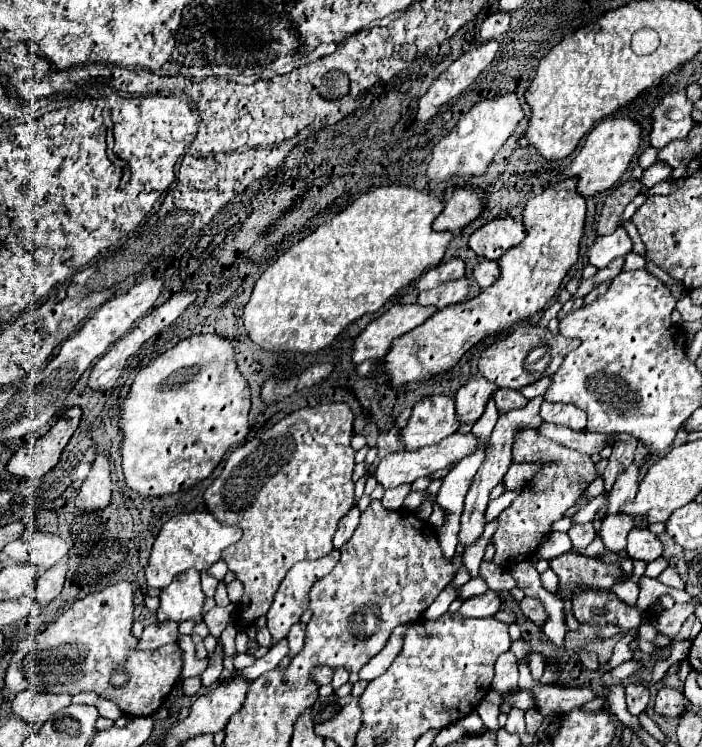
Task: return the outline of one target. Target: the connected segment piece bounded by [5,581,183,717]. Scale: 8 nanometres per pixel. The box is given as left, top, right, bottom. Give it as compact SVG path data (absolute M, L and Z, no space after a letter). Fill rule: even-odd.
M119 581L99 593L87 595L73 603L55 623L43 633L27 639L19 645L5 675L5 685L13 691L41 691L41 693L67 693L77 695L81 691L93 691L113 703L131 717L153 715L169 697L175 687L183 659L177 643L163 645L151 651L137 649L139 639L131 631L133 627L133 587L127 581ZM115 669L127 673L127 683L115 687L111 677Z

